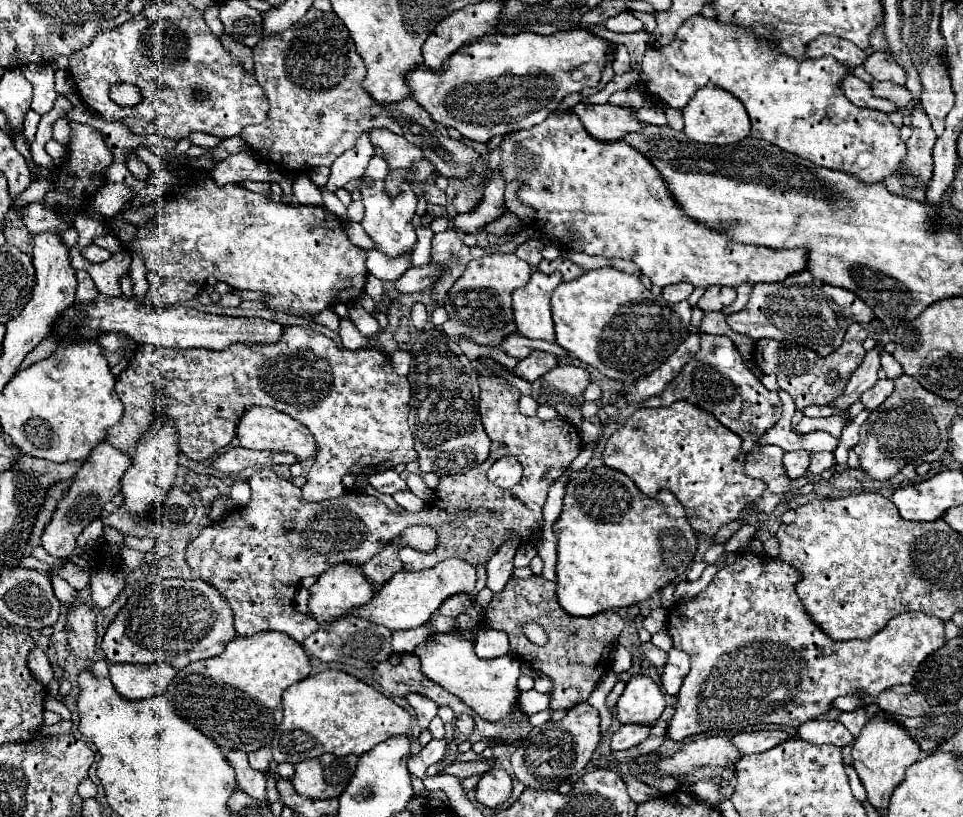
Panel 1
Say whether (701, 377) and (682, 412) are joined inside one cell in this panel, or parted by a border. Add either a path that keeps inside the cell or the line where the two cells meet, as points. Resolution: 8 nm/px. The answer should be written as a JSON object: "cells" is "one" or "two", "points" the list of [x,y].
{"cells":"two","points":[[642,405],[656,408],[673,405],[676,401],[687,401],[711,413],[724,427],[739,435],[742,438],[742,449],[744,449],[745,454]]}

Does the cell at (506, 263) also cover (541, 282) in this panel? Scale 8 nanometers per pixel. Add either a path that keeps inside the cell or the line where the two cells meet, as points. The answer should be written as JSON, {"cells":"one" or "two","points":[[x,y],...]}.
{"cells":"two","points":[[517,334],[517,325],[514,321],[512,309],[513,299],[511,296],[516,289],[528,284],[534,269]]}

